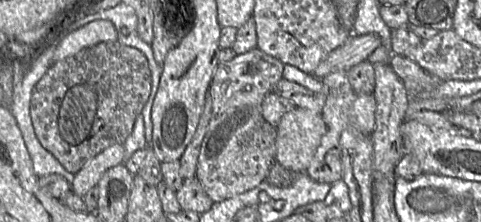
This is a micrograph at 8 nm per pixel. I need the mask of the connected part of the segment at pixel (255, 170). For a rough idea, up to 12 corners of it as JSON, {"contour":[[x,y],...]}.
{"contour":[[258,48],[218,63],[195,177],[221,202],[275,162],[261,113],[284,64]]}

